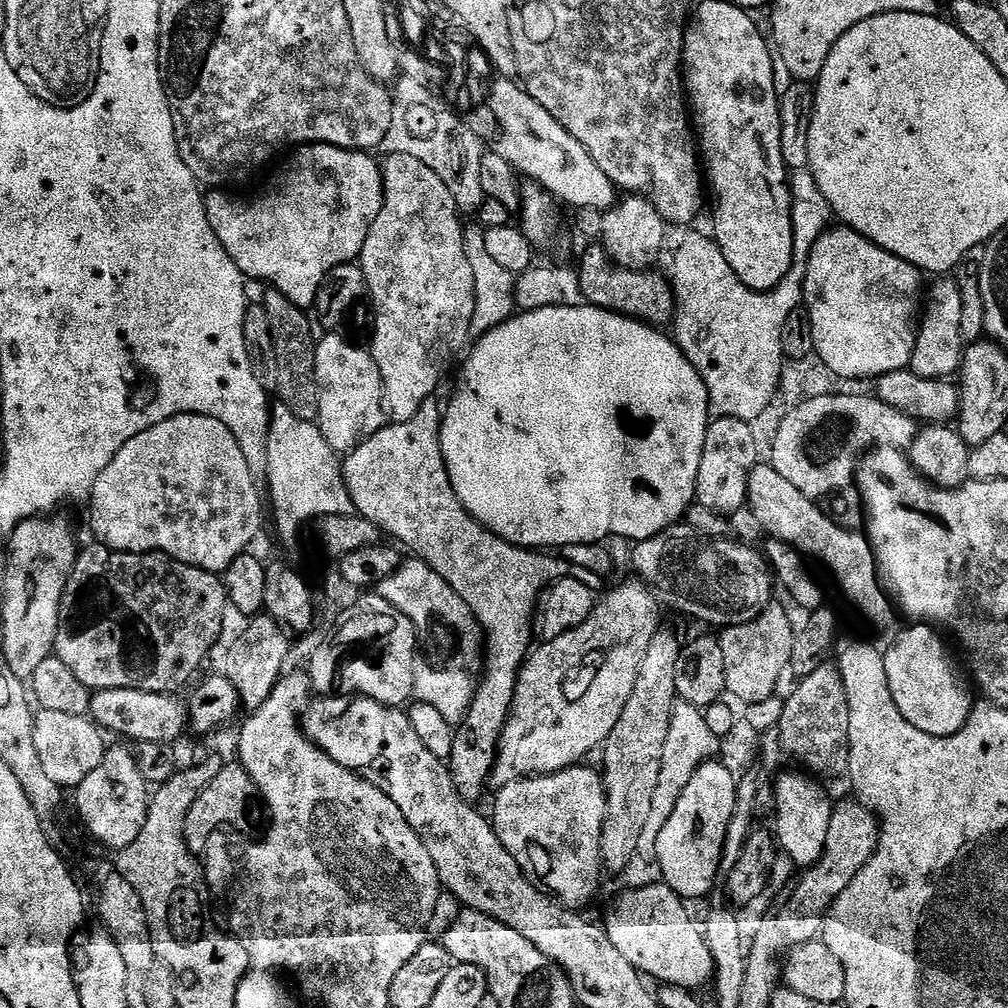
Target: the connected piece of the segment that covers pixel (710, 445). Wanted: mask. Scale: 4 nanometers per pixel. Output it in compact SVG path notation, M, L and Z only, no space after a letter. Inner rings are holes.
M725 416L709 423L706 446L702 446L702 462L698 466L695 503L706 506L725 518L732 518L735 512L745 511L750 474L761 459L760 444L756 441L756 432L752 428L755 427L749 421Z

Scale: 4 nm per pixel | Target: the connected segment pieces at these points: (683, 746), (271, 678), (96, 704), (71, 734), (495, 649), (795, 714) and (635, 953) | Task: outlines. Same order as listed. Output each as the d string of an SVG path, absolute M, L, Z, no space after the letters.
M678 702L672 711L670 734L666 734L666 746L662 754L662 774L658 774L658 790L654 790L654 806L650 806L650 818L644 827L643 843L648 846L655 845L662 826L674 814L674 806L690 778L698 769L709 763L721 751L721 737L706 726L706 718L699 707Z
M267 614L257 615L249 619L247 624L248 629L229 646L228 653L224 656L222 672L240 692L241 705L245 709L255 710L268 701L276 684L285 675L284 663L288 660L289 633L284 625Z
M129 688L93 691L90 716L105 733L117 732L134 742L171 745L188 728L188 710L185 701L180 698L167 692L143 692Z
M40 708L35 713L34 722L34 746L38 749L38 758L42 761L42 767L46 769L46 775L58 782L65 790L74 790L86 778L86 774L91 774L98 767L98 762L102 762L106 751L105 733L88 716L75 716L74 714L62 714L59 710L46 710Z
M433 398L425 402L422 410L418 410L418 414L414 414L414 418L410 418L406 422L397 424L389 423L378 434L374 434L366 442L362 442L351 452L343 457L342 465L344 471L345 484L348 487L350 498L353 499L355 511L361 516L365 516L370 522L374 522L376 527L380 529L385 537L391 538L393 541L399 542L405 549L409 548L413 557L425 560L439 576L446 578L446 582L450 587L457 592L466 602L466 606L470 606L470 610L475 612L478 622L484 628L486 637L486 663L483 665L484 677L478 680L472 694L472 705L466 714L466 718L455 729L456 737L454 738L454 750L452 751L452 759L450 761L450 771L452 781L458 790L458 794L463 800L476 802L476 799L484 792L484 787L489 787L492 779L492 767L496 765L496 751L500 748L500 736L504 733L504 723L508 721L508 713L512 711L512 699L516 693L516 683L520 677L520 670L524 667L525 660L530 655L530 649L533 647L534 641L534 613L536 611L536 602L540 598L541 592L552 583L553 580L559 580L562 576L573 575L574 568L564 558L555 560L555 555L549 554L544 550L533 550L530 548L519 548L517 544L506 542L502 538L498 538L488 528L483 528L480 523L471 516L466 510L466 506L462 506L462 502L458 498L458 494L454 494L454 486L450 482L450 474L446 470L446 462L442 458L442 446L440 445L440 425L442 423L442 404L439 404L439 399Z
M829 662L814 674L803 677L797 688L785 699L778 725L778 743L785 753L805 764L817 777L848 776L850 762L850 702L839 667Z
M657 882L657 884L644 884L641 888L632 888L629 892L624 892L616 900L616 905L612 908L612 913L608 916L608 924L606 923L606 931L610 942L616 947L622 955L626 958L626 962L630 962L630 966L637 968L645 977L651 978L653 976L656 980L661 980L659 983L664 986L675 986L677 988L686 988L689 990L700 990L700 987L707 982L708 979L713 979L714 973L716 972L716 963L712 957L712 951L710 946L704 941L704 936L700 932L699 923L688 913L689 905L677 894L673 888L668 887L663 882Z

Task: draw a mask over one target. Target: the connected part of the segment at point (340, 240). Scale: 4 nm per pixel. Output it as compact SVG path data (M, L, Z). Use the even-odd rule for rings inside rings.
M302 144L291 153L288 165L272 180L272 185L265 190L264 196L231 196L228 190L212 190L205 195L204 205L206 214L210 218L210 226L222 242L226 254L230 254L232 261L238 266L238 270L247 279L260 279L273 289L281 291L282 294L294 302L294 305L305 310L311 309L316 303L316 295L324 281L324 275L334 266L339 264L351 264L359 257L362 246L366 242L366 234L370 234L370 226L374 226L374 218L378 218L378 210L382 210L384 201L384 173L381 161L375 160L375 155L364 150L354 148L339 148L329 144Z

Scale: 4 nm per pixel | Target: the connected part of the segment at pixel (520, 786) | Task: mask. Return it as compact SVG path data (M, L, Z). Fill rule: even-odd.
M588 766L510 782L495 793L496 805L490 811L490 823L502 846L518 862L528 881L573 910L584 910L595 898L600 872L605 871L602 840L608 795L603 775L584 767Z

